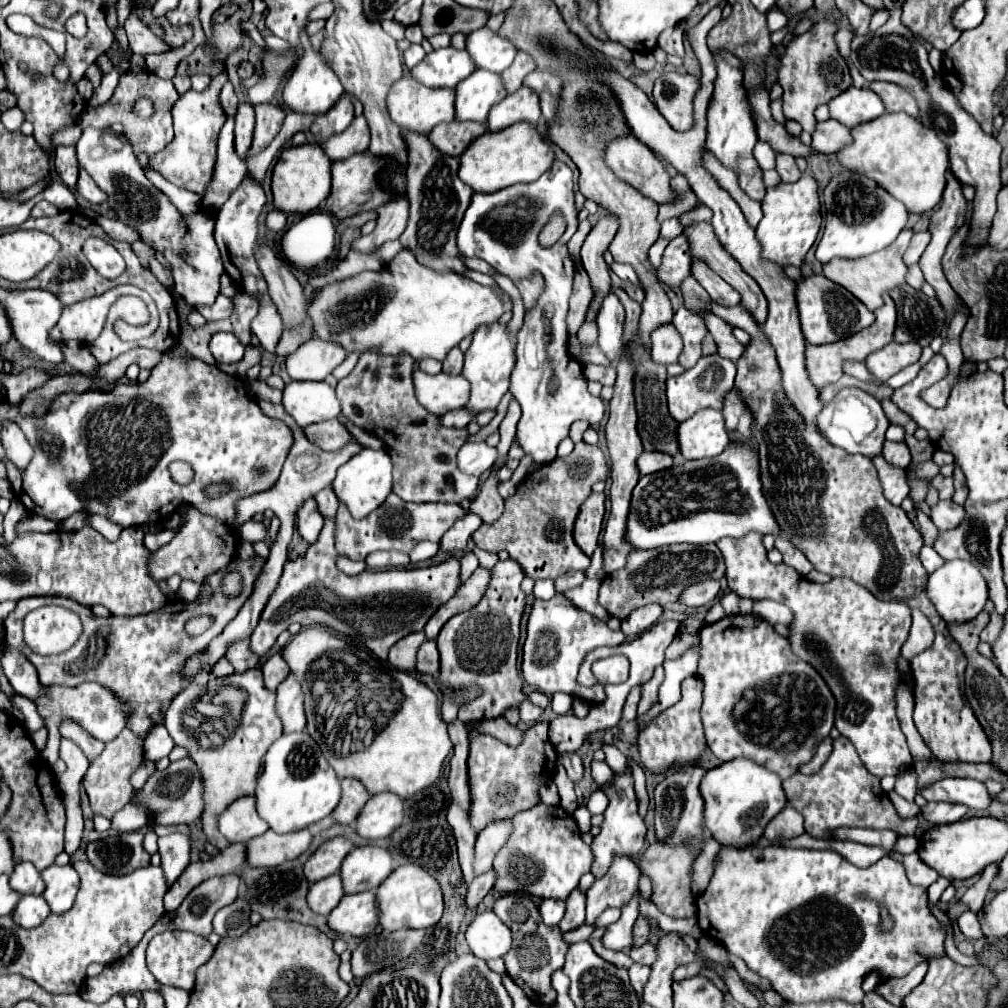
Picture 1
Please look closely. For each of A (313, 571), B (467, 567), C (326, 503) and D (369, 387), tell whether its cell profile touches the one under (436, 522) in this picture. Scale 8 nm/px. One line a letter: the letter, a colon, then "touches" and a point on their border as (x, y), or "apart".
A: touches (334, 537)
B: apart
C: touches (336, 511)
D: touches (423, 502)

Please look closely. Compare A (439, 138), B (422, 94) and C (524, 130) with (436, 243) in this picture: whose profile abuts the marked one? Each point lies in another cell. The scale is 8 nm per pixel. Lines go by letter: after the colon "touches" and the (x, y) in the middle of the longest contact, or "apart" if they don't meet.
A: touches (438, 149)
B: touches (415, 131)
C: touches (460, 178)

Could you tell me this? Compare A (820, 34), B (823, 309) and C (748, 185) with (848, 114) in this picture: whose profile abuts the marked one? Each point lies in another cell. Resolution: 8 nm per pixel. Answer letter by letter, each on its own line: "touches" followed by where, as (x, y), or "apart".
A: touches (840, 93)
B: apart
C: apart

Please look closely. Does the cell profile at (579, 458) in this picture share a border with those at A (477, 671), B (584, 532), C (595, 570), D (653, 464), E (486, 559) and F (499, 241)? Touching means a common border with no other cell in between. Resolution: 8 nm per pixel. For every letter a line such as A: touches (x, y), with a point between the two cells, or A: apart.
A: touches (519, 565)
B: touches (573, 528)
C: touches (588, 565)
D: apart
E: touches (486, 550)
F: touches (549, 462)

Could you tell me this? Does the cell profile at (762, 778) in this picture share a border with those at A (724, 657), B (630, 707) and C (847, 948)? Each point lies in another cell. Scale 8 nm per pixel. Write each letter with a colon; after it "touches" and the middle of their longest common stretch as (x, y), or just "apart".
A: touches (757, 763)
B: apart
C: touches (738, 848)

